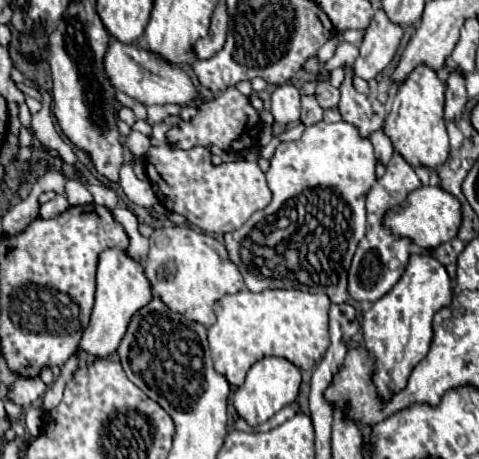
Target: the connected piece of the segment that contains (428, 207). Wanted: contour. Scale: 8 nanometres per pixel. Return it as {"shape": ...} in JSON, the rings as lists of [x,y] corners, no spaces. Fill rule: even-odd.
{"shape":[[[421,187],[413,191],[399,205],[399,209],[385,219],[385,227],[395,239],[407,237],[421,249],[435,249],[437,245],[451,241],[457,235],[459,225],[461,225],[461,205],[451,193],[443,191],[441,187]]]}

